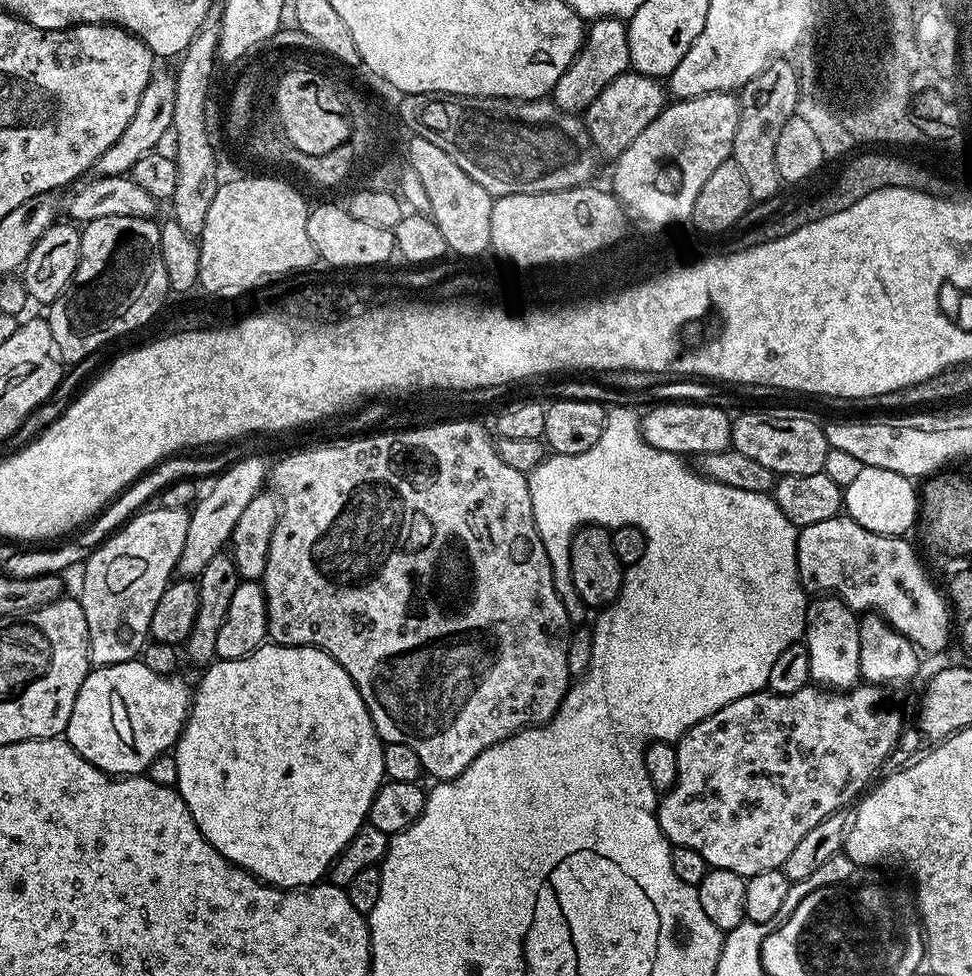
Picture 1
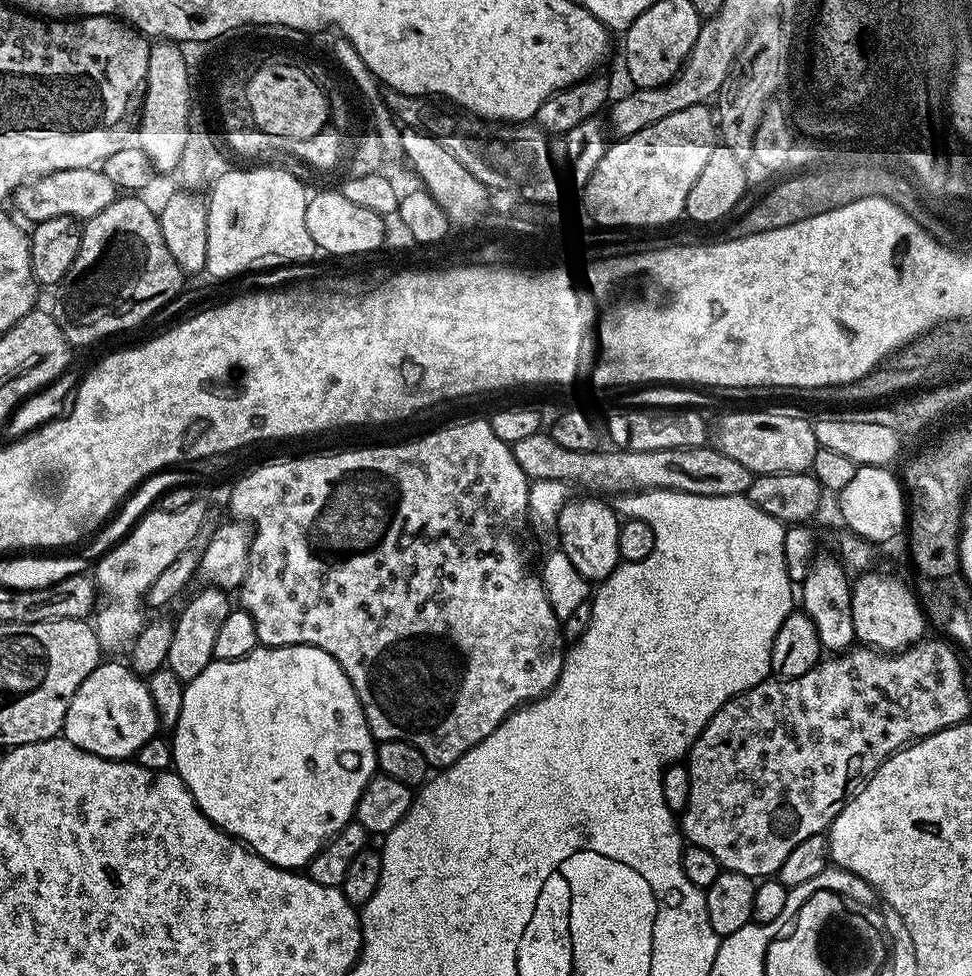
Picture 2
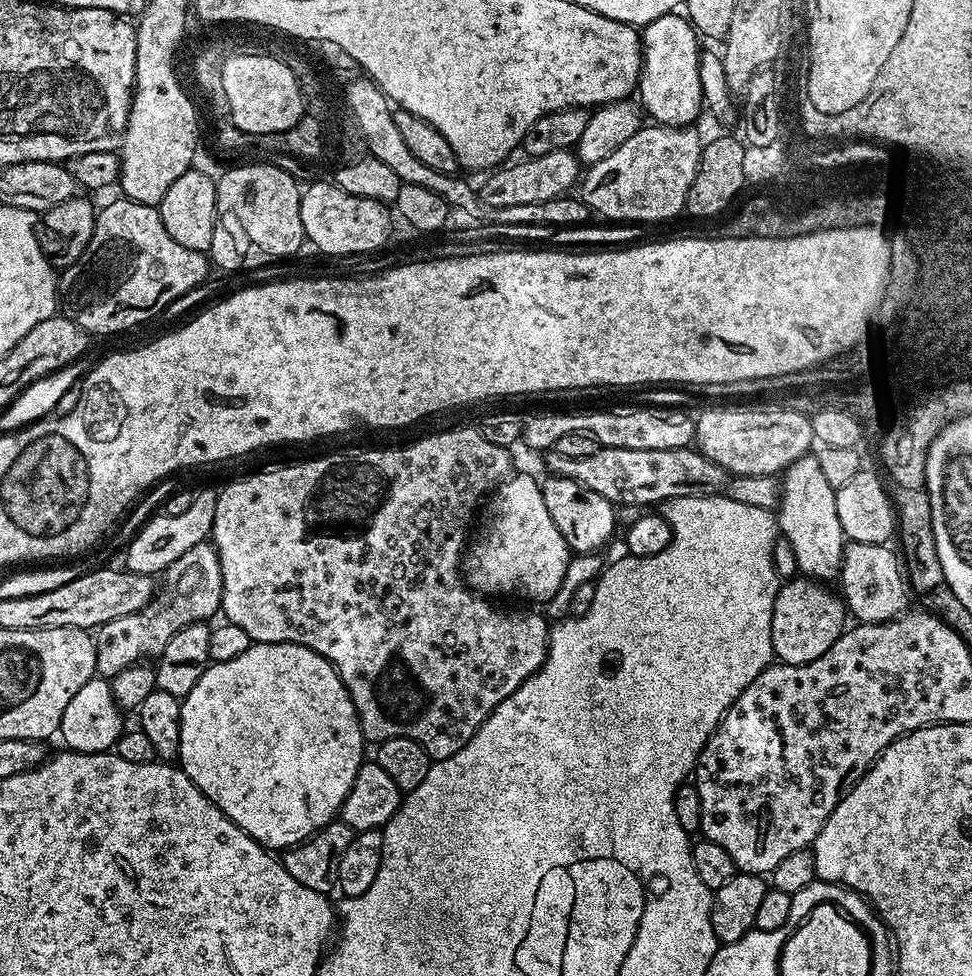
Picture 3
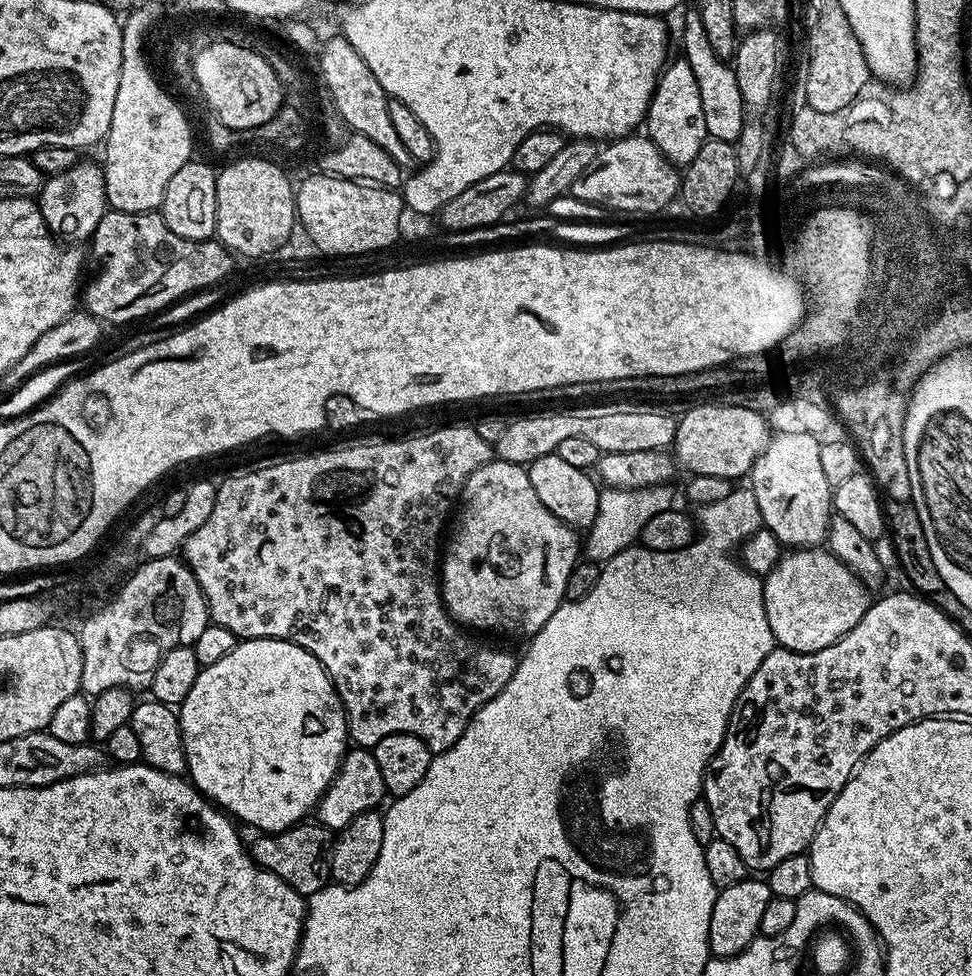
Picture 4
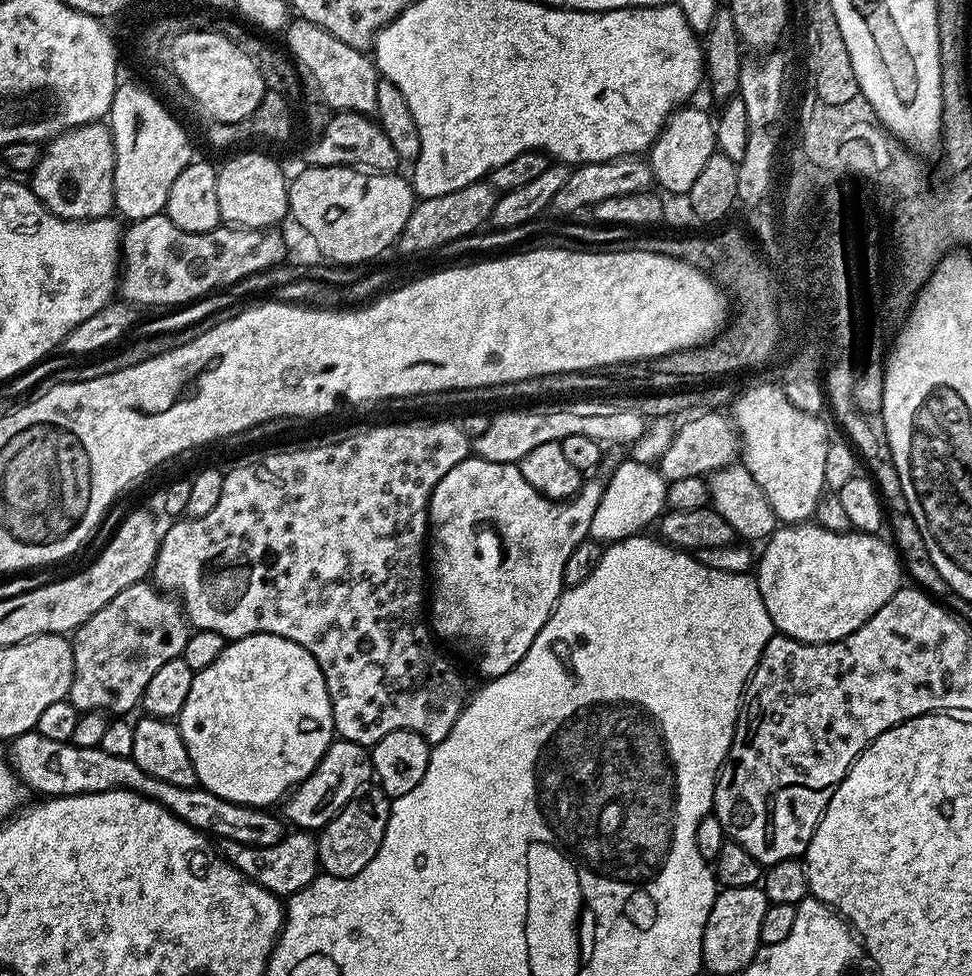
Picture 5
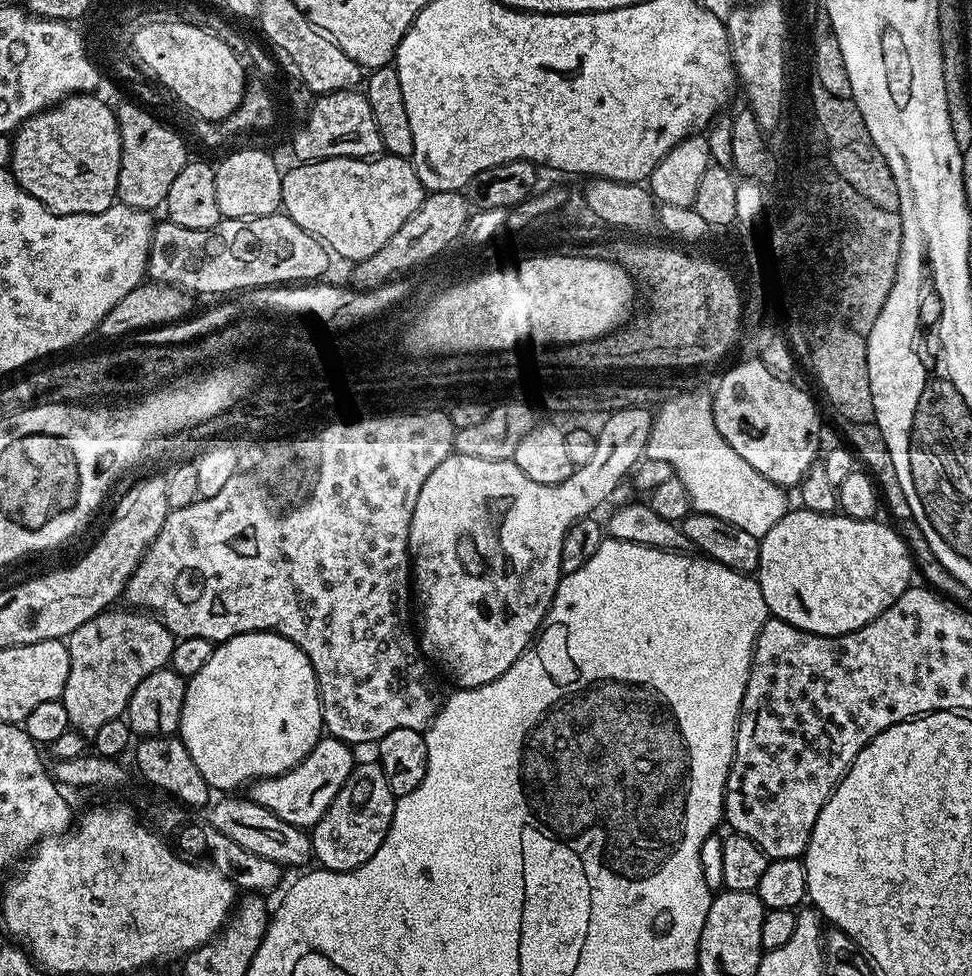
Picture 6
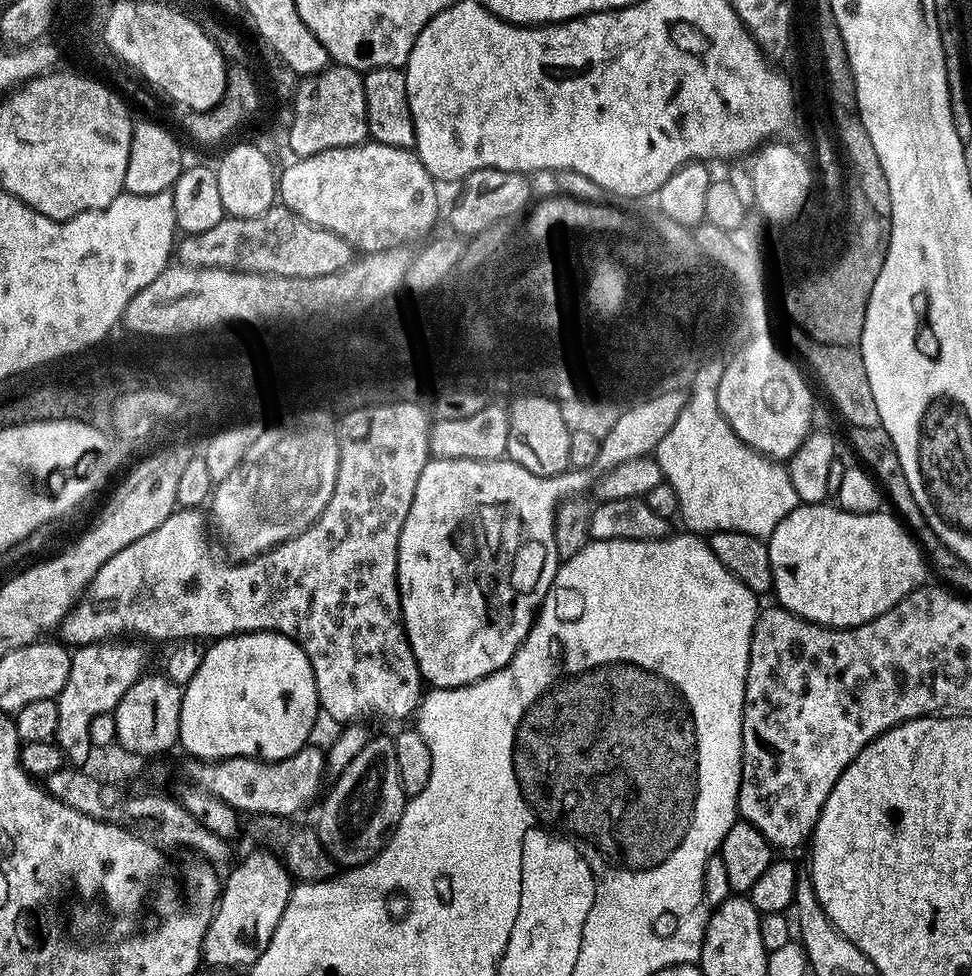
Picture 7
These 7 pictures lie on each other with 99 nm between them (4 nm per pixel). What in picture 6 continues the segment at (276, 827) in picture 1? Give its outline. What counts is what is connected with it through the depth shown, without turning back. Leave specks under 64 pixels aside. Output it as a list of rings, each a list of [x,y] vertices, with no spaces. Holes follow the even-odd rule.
[[[247,632],[217,643],[210,654],[210,662],[206,662],[206,666],[202,666],[202,670],[198,670],[198,674],[187,677],[186,683],[188,689],[184,695],[184,709],[178,735],[186,746],[186,750],[190,750],[190,758],[194,758],[194,766],[198,766],[202,778],[206,778],[209,789],[236,790],[239,789],[236,788],[239,784],[247,785],[259,777],[282,774],[293,768],[298,762],[302,762],[302,758],[306,758],[306,754],[310,754],[310,750],[314,750],[314,746],[320,741],[324,728],[324,709],[312,664],[297,644],[290,642],[277,632]]]

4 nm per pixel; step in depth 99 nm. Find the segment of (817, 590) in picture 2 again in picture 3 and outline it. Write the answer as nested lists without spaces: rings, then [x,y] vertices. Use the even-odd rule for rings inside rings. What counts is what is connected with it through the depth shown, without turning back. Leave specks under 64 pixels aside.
[[[815,454],[798,457],[782,473],[778,532],[794,549],[794,558],[801,577],[821,582],[832,582],[839,577],[846,537],[842,530],[842,522],[838,522],[836,489],[830,486],[830,482],[826,482]]]

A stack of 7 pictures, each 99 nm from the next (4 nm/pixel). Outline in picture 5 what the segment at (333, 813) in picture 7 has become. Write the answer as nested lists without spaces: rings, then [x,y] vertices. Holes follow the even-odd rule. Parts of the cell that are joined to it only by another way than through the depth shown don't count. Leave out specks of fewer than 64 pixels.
[[[379,786],[365,787],[326,827],[319,829],[316,845],[320,855],[321,869],[327,875],[337,878],[357,876],[378,854],[378,846],[382,846],[382,838],[386,834],[386,826],[390,818],[392,805],[387,794]]]

